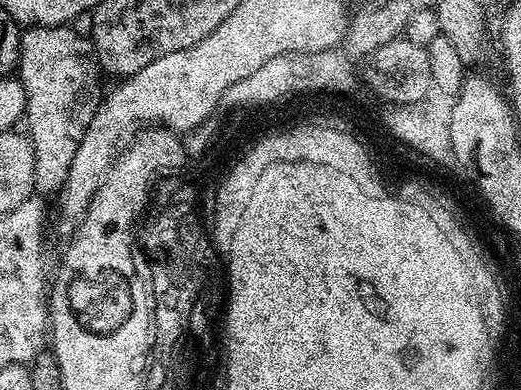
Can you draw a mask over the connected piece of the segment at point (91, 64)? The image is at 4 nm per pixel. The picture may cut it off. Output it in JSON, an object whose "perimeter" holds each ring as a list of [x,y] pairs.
{"perimeter":[[[26,26],[21,32],[21,58],[19,60],[19,78],[25,91],[24,122],[29,122],[27,134],[33,142],[35,153],[35,187],[42,196],[56,196],[61,186],[67,181],[71,161],[75,161],[75,149],[87,133],[91,117],[101,106],[103,90],[97,84],[99,64],[95,58],[93,44],[86,36],[80,35],[72,26],[31,27]]]}

